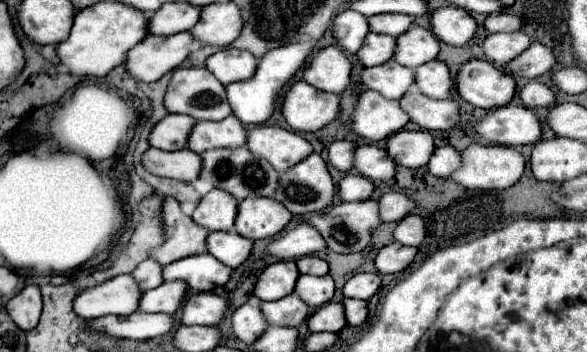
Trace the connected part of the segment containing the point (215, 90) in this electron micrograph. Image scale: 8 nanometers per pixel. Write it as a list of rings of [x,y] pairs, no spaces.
[[[177,68],[165,92],[165,108],[171,114],[187,114],[195,120],[215,120],[213,116],[227,118],[231,114],[225,86],[207,68]]]

